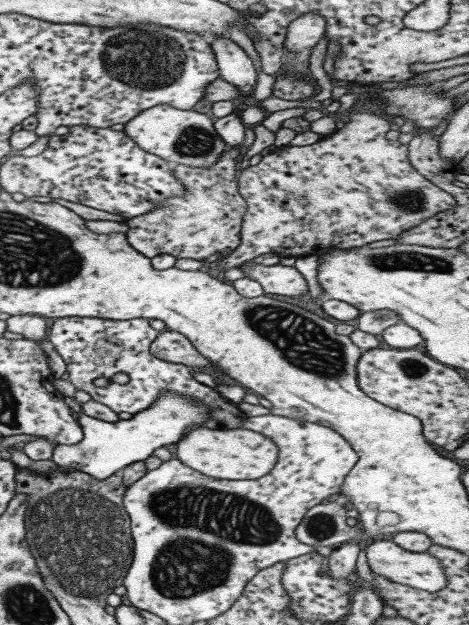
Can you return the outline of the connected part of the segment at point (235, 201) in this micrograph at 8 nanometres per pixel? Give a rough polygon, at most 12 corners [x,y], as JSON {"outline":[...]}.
{"outline":[[236,158],[174,165],[184,196],[127,219],[127,240],[204,260],[240,243]]}

